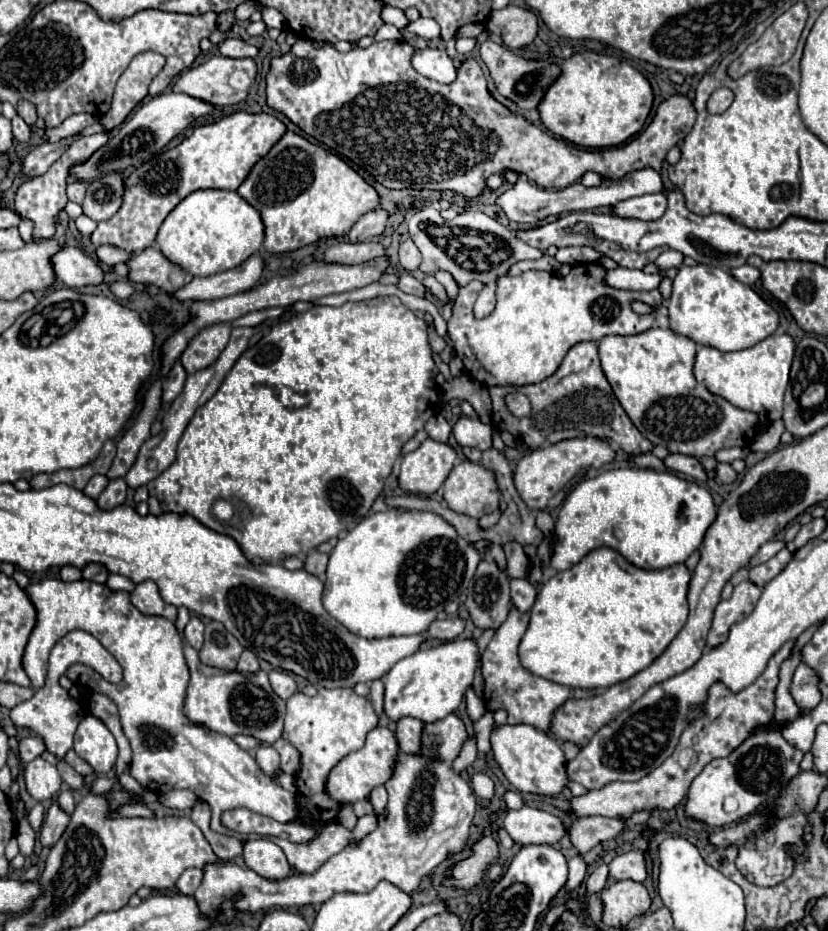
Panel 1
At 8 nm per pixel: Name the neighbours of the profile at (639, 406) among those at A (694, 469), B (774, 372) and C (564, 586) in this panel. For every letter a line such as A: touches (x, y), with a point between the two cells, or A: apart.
A: touches (684, 453)
B: touches (697, 381)
C: apart

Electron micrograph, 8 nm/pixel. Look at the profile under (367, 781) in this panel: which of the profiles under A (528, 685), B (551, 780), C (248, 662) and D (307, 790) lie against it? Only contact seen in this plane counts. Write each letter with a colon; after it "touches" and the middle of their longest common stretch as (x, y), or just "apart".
A: apart
B: apart
C: apart
D: touches (338, 762)

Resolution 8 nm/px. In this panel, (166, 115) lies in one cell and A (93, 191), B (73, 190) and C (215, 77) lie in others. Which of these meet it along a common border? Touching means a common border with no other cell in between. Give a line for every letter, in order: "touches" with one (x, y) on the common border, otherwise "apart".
A: touches (102, 176)
B: touches (78, 180)
C: touches (193, 97)

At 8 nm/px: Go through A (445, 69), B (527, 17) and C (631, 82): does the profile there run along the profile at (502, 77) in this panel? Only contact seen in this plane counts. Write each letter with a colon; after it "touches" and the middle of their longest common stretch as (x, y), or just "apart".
A: apart
B: touches (510, 48)
C: touches (550, 85)

